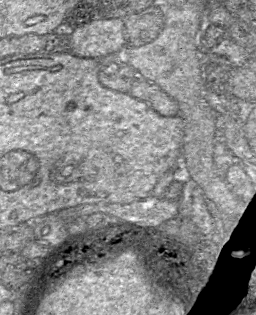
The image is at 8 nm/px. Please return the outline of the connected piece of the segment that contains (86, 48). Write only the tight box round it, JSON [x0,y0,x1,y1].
[69,18,125,59]

